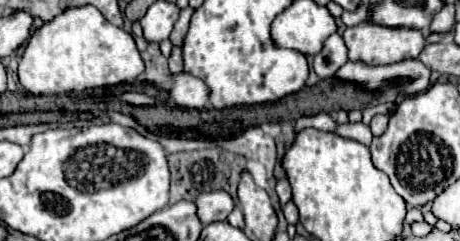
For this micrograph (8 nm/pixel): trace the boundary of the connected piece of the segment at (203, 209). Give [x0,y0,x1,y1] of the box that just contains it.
[195,190,233,224]

